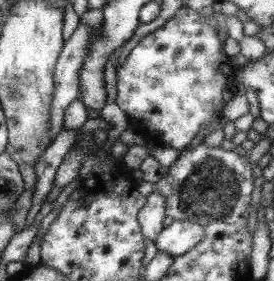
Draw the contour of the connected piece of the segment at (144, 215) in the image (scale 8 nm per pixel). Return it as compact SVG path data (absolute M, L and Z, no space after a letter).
M154 189L146 197L145 204L136 214L139 233L143 234L143 239L155 243L155 238L161 233L163 225L161 221L165 218L164 200Z

